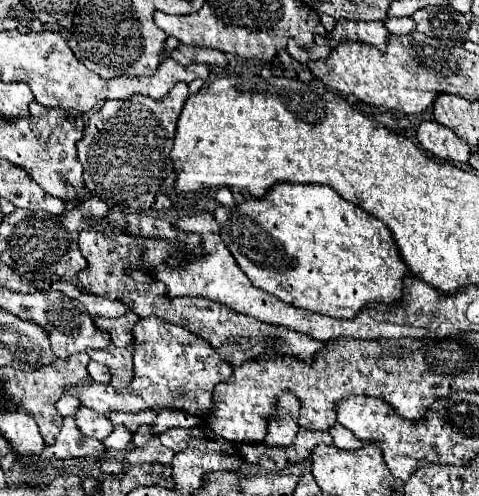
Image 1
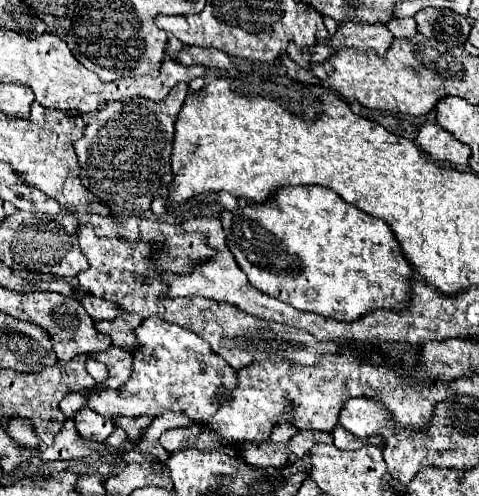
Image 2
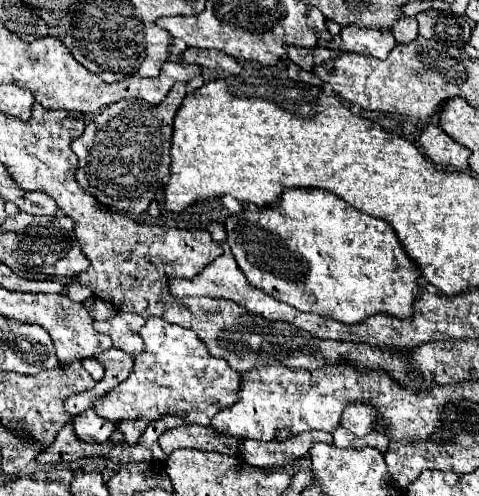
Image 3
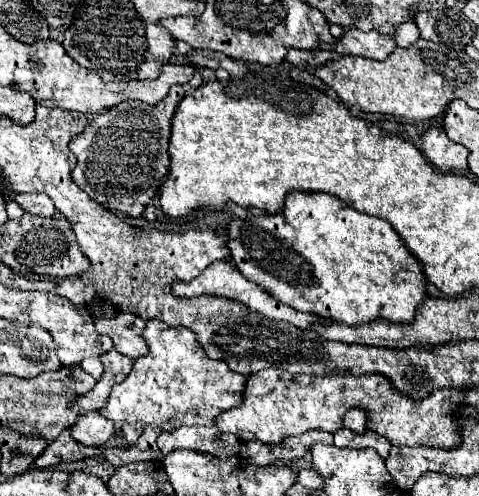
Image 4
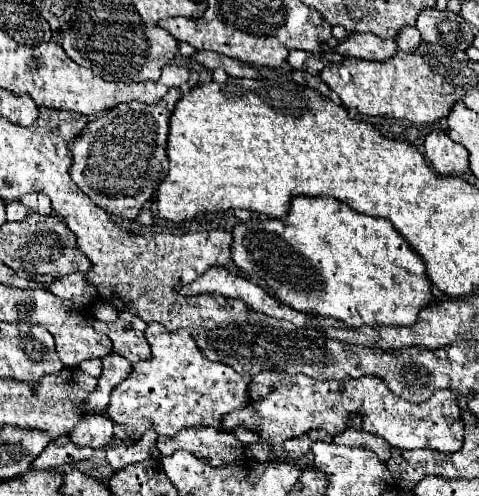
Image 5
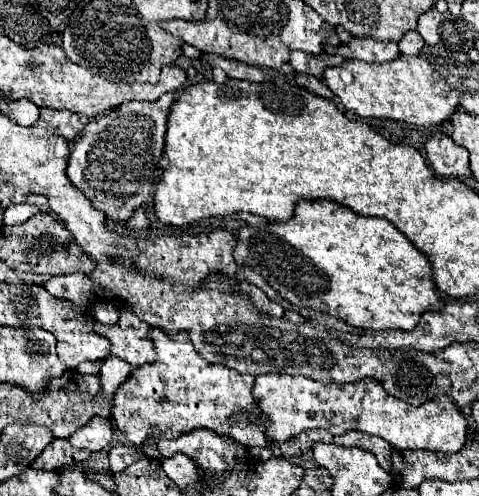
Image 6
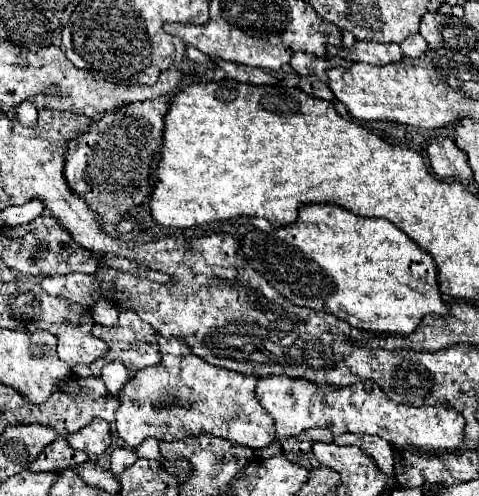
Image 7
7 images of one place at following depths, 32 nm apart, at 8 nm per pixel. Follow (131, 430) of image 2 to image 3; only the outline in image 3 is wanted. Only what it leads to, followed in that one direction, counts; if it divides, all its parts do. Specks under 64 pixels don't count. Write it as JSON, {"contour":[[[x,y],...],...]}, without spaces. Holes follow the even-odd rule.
{"contour":[[[123,420],[119,423],[118,428],[123,432],[124,434],[124,442],[126,444],[134,444],[134,440],[138,440],[140,436],[142,435],[142,432],[146,430],[146,427],[148,426],[149,422],[147,420]]]}

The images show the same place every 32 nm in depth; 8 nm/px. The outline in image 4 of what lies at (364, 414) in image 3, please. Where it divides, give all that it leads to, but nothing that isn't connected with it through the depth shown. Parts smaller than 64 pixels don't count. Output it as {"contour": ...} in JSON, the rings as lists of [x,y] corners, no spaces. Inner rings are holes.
{"contour":[[[352,408],[352,412],[348,412],[348,416],[344,418],[344,426],[354,430],[354,432],[364,434],[366,432],[366,428],[364,428],[364,412],[360,412],[358,408]]]}

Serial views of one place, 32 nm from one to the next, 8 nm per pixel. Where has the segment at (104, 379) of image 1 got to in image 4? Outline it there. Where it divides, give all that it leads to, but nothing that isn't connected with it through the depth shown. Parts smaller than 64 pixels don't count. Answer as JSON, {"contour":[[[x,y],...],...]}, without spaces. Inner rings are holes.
{"contour":[[[86,358],[84,362],[80,362],[80,368],[84,372],[88,372],[90,376],[94,376],[96,380],[100,380],[100,376],[102,376],[102,362],[100,362],[100,358]]]}

